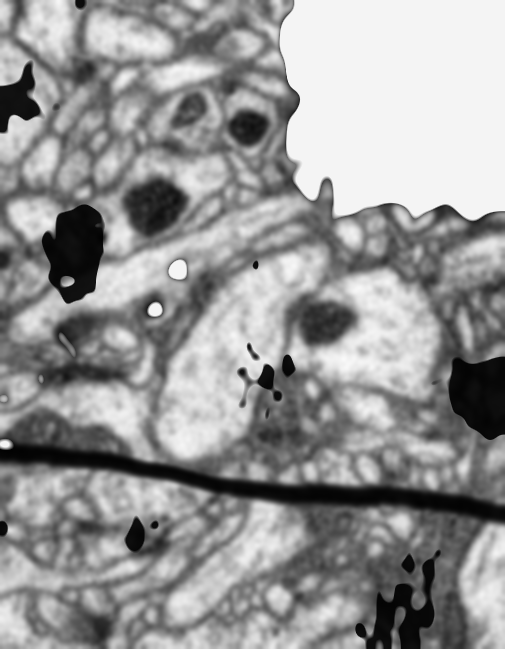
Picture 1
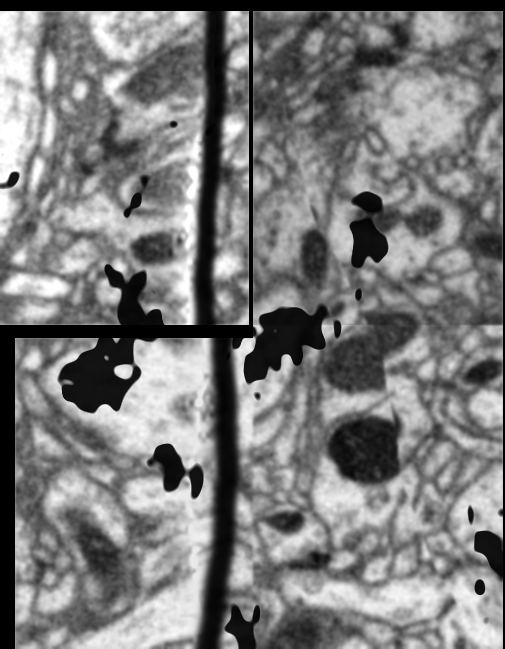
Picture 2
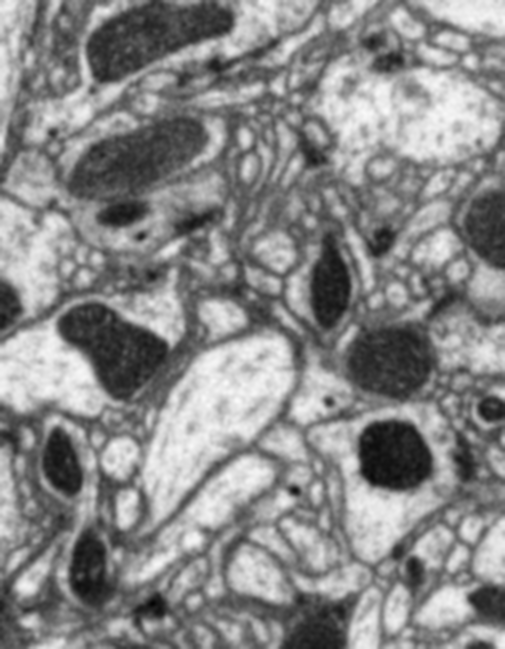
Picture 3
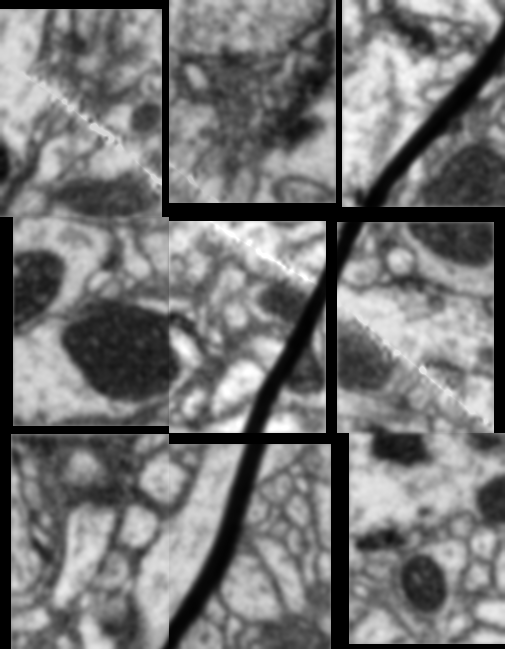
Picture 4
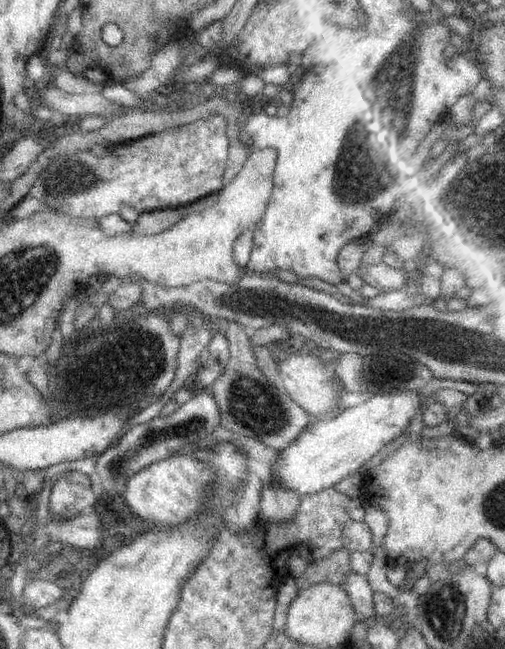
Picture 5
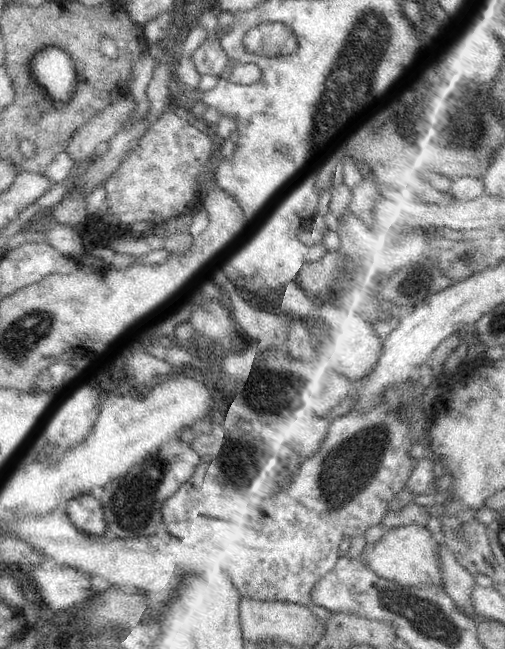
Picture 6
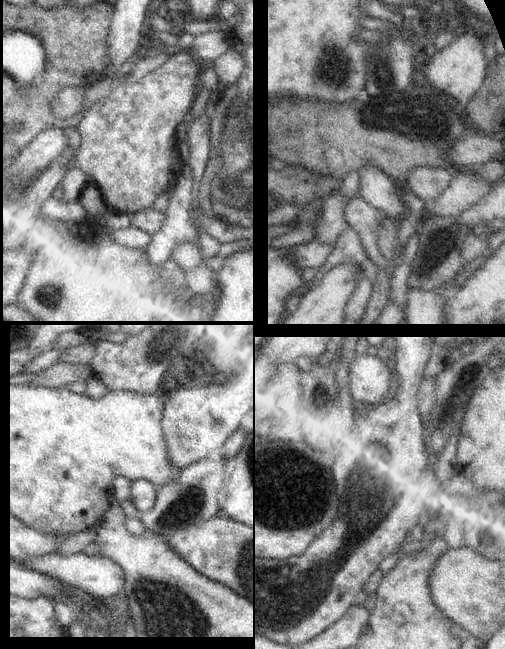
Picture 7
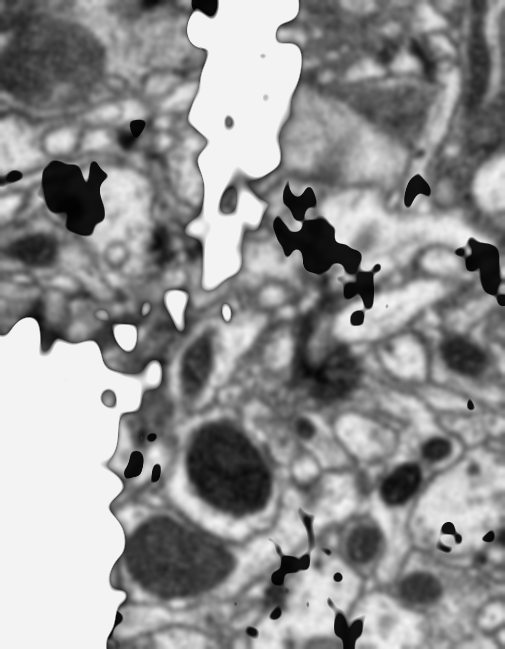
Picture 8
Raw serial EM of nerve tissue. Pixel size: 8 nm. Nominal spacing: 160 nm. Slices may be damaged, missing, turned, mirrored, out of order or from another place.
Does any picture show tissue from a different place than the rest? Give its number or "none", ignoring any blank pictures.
none

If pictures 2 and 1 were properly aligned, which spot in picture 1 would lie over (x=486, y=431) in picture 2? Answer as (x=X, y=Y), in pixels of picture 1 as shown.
(x=13, y=186)

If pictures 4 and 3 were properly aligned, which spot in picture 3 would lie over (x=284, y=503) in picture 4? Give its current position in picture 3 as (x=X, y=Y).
(x=323, y=512)

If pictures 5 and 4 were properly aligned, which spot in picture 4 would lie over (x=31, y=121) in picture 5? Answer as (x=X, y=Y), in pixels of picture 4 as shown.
(x=35, y=138)

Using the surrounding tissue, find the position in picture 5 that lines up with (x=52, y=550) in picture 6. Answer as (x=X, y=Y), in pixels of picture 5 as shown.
(x=39, y=494)

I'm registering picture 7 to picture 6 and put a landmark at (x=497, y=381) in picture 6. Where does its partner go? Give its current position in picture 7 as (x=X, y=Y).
(x=491, y=399)

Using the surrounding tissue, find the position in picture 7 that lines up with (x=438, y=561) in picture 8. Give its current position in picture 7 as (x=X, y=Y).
(x=499, y=492)

